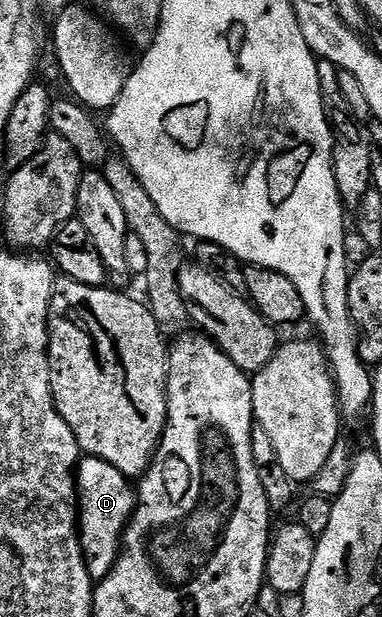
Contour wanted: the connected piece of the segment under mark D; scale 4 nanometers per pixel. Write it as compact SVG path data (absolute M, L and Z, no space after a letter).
M83 457L76 467L78 487L78 539L82 541L82 555L86 557L86 567L90 581L103 582L112 572L124 541L126 525L134 515L136 490L131 479L124 477L119 470L112 468L99 458Z

